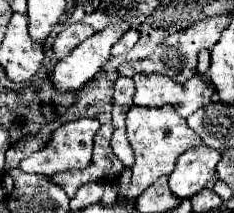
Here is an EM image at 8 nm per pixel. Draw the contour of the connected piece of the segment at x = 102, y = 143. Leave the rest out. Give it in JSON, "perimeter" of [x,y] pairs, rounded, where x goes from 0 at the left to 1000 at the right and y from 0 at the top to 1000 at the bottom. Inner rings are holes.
{"perimeter":[[[449,577],[406,634],[406,690],[397,690],[397,746],[372,793],[338,793],[321,812],[244,812],[218,831],[235,869],[261,869],[295,925],[321,915],[329,878],[380,859],[380,850],[432,850],[432,859],[500,859],[517,803],[534,775],[517,775],[509,737],[483,718],[466,662],[483,634],[483,587]]]}

